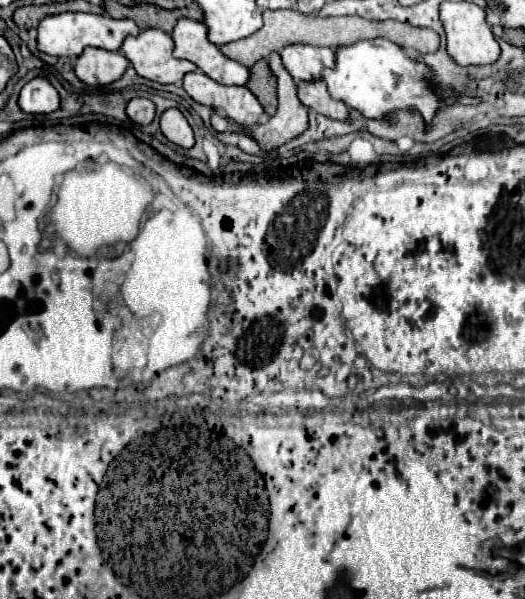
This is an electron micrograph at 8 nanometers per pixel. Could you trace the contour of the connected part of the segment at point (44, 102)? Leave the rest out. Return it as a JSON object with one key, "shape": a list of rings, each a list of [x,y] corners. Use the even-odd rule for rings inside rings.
{"shape":[[[34,78],[22,88],[18,106],[28,114],[48,114],[60,106],[60,96],[46,78]]]}

